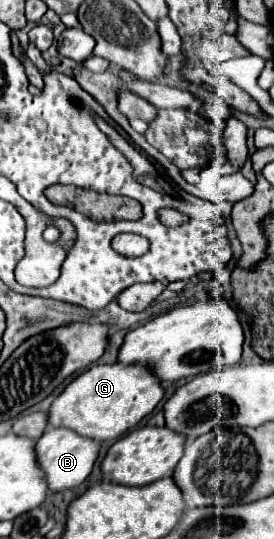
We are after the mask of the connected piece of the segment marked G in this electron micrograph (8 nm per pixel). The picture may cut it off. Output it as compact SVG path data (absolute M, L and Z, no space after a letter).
M93 365L75 377L49 407L49 427L67 427L95 441L119 439L149 415L163 399L163 387L157 377L139 365Z

